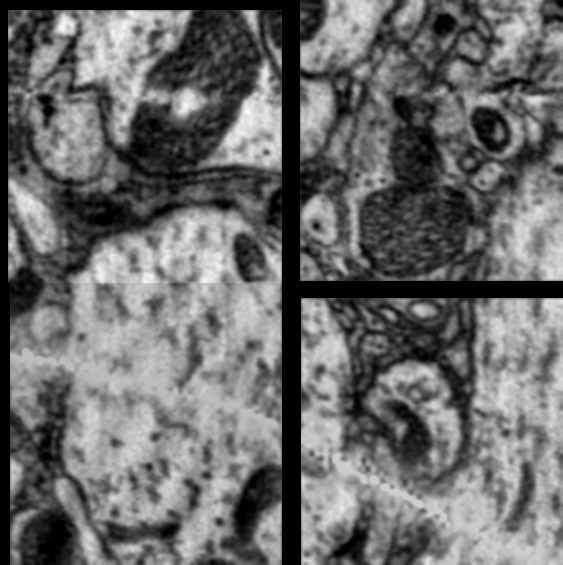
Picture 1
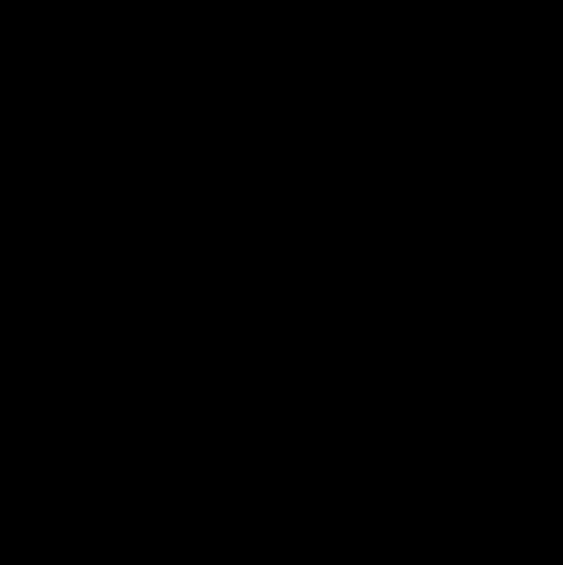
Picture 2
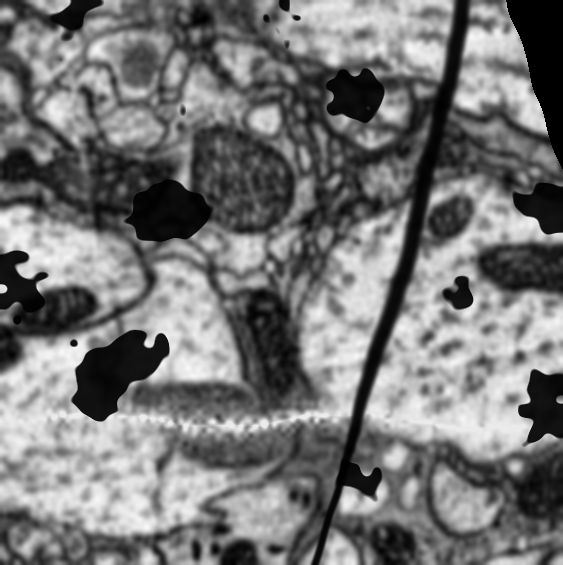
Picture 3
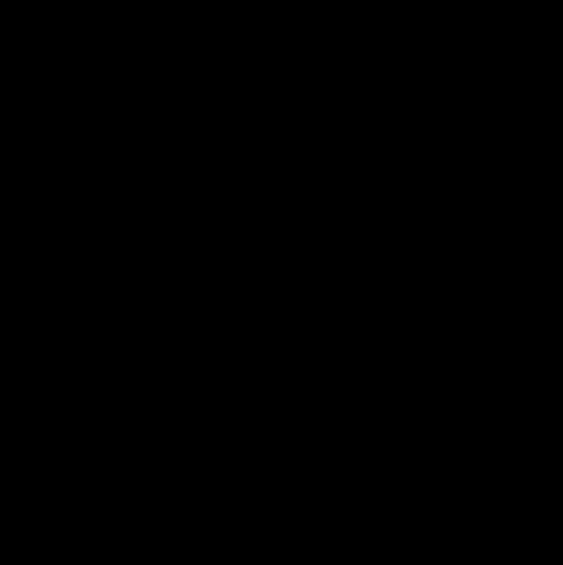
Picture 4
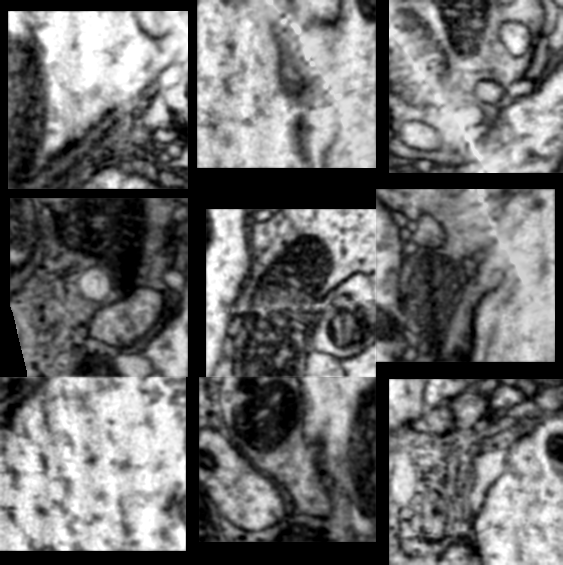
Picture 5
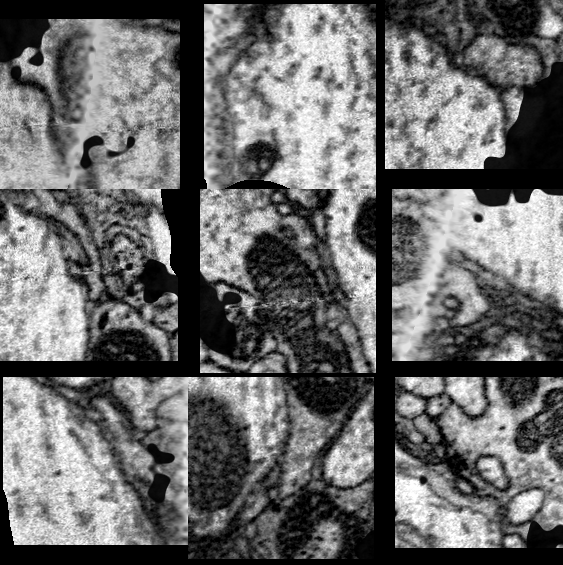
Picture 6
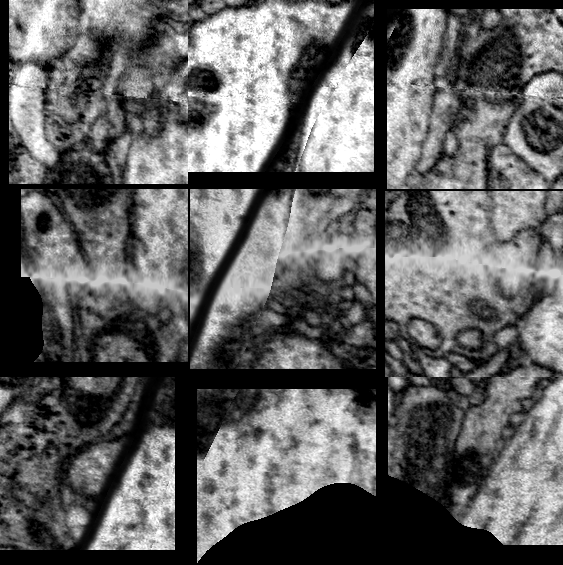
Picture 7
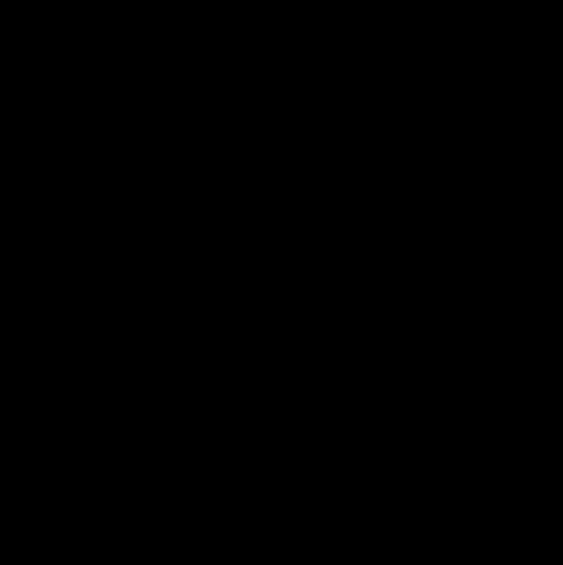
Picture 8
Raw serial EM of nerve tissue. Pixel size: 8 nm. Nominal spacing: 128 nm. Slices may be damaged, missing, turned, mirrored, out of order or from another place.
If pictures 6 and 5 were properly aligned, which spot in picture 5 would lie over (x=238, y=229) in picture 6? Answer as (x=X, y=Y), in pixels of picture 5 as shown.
(x=331, y=225)

